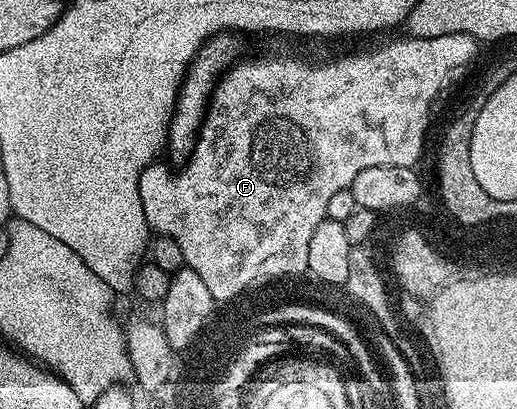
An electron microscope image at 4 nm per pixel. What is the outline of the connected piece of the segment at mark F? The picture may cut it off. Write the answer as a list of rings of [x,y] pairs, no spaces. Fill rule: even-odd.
[[[451,35],[433,38],[401,36],[393,42],[384,42],[373,50],[360,50],[349,58],[340,58],[337,62],[311,62],[308,58],[252,58],[249,62],[237,61],[231,70],[225,70],[224,77],[217,82],[194,152],[182,169],[172,175],[173,167],[157,160],[140,173],[138,192],[142,196],[142,212],[148,221],[149,231],[174,239],[178,248],[182,248],[186,266],[199,274],[217,302],[222,304],[243,297],[248,290],[266,285],[271,278],[288,278],[291,274],[300,273],[303,275],[308,268],[314,228],[318,228],[318,224],[322,224],[327,218],[327,205],[334,192],[349,189],[354,176],[358,176],[358,172],[363,172],[366,168],[417,165],[416,161],[424,150],[424,133],[428,130],[428,113],[432,110],[432,101],[439,96],[444,81],[459,66],[464,66],[477,57],[472,43],[468,38]]]

